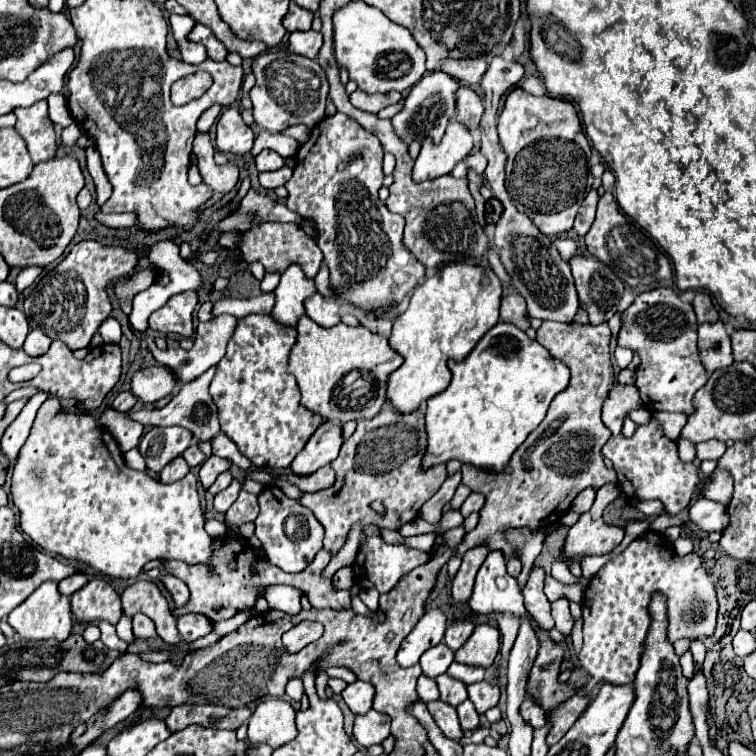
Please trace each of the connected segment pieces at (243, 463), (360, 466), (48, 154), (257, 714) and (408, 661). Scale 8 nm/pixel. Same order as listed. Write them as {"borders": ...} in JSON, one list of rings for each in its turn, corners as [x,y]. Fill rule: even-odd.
{"borders":[[[[218,434],[218,438],[212,438],[212,454],[214,456],[220,456],[220,458],[228,458],[232,464],[240,466],[242,470],[248,470],[252,466],[252,462],[248,458],[244,458],[238,450],[236,450],[236,444],[226,436],[226,434]]],[[[384,406],[372,420],[360,420],[354,434],[342,444],[340,456],[330,462],[336,472],[336,482],[326,490],[304,494],[300,498],[300,504],[308,506],[326,530],[324,550],[338,554],[354,524],[360,524],[362,528],[376,524],[388,530],[398,530],[414,520],[422,504],[438,492],[446,480],[446,466],[440,464],[426,472],[420,470],[420,460],[426,450],[424,410],[426,406],[420,406],[420,410],[412,414],[396,414],[390,406]],[[374,500],[384,504],[384,514],[378,514],[370,506]]],[[[40,100],[28,108],[14,108],[16,116],[16,132],[22,134],[28,144],[28,152],[34,164],[46,162],[56,156],[56,136],[54,124],[48,118],[48,104]]],[[[280,698],[262,700],[248,722],[248,740],[252,744],[268,744],[280,748],[282,744],[296,738],[294,708],[290,702]]],[[[430,610],[426,612],[418,624],[412,628],[412,632],[404,638],[400,650],[398,650],[398,664],[400,666],[414,666],[418,664],[420,656],[442,642],[444,638],[444,630],[446,630],[446,616],[442,614],[442,610]]]]}

